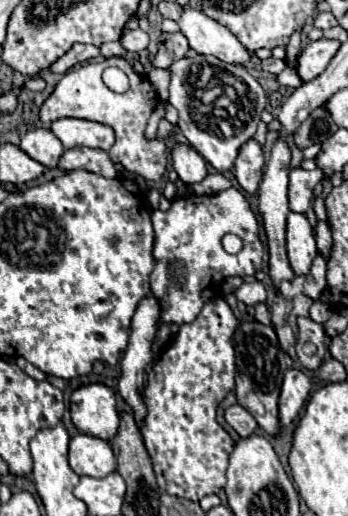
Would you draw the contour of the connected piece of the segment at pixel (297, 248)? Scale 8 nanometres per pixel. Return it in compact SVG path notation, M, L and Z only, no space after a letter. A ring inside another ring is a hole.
M294 211L288 215L286 243L288 243L290 267L294 269L296 275L306 275L310 271L310 265L312 265L314 257L318 255L314 229L308 223L306 215L294 213Z

